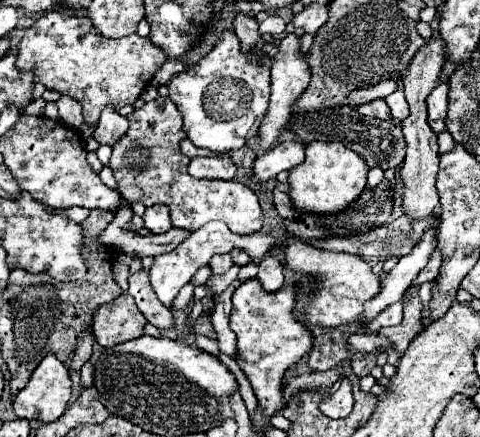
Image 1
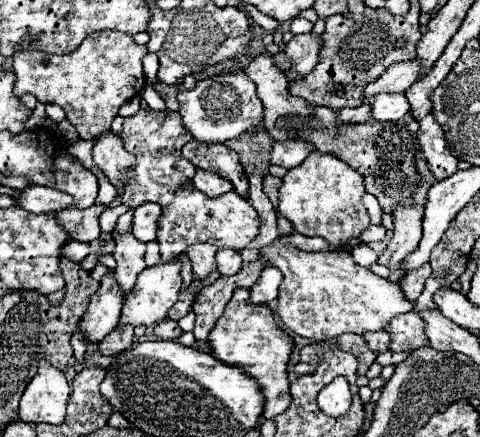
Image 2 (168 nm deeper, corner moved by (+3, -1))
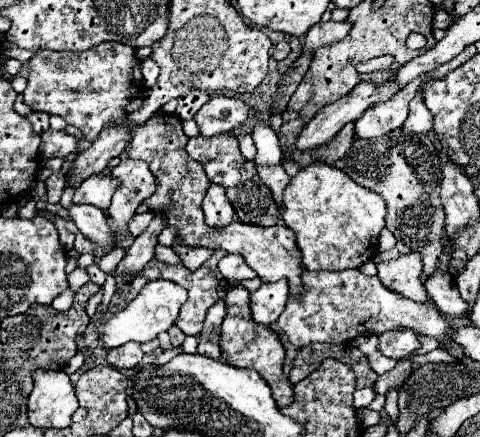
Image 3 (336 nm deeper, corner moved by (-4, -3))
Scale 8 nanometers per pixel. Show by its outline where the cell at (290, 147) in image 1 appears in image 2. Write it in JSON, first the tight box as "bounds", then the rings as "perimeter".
{"bounds":[270,140,314,168],"perimeter":[[[286,140],[286,142],[276,142],[272,148],[270,162],[284,166],[284,168],[296,168],[306,160],[306,156],[314,150],[312,142],[308,140]]]}

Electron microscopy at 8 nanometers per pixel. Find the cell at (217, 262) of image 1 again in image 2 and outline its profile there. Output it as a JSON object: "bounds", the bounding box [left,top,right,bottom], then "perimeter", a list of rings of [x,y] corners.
{"bounds":[184,244,216,278],"perimeter":[[[192,244],[184,250],[184,254],[192,262],[192,272],[198,278],[206,278],[216,270],[216,246],[214,244]]]}

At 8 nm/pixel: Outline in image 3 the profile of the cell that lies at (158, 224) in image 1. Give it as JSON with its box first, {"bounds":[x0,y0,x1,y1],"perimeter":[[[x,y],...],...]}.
{"bounds":[129,212,155,238],"perimeter":[[[143,212],[143,214],[135,214],[131,218],[131,224],[129,224],[129,232],[133,238],[137,238],[143,230],[147,230],[147,226],[151,224],[151,220],[155,218],[153,212]]]}

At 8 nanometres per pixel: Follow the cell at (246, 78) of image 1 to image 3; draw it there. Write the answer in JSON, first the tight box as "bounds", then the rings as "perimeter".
{"bounds":[195,96,251,138],"perimeter":[[[213,96],[201,110],[195,114],[195,122],[199,132],[207,138],[233,132],[245,124],[251,106],[241,98],[227,98],[227,96]]]}

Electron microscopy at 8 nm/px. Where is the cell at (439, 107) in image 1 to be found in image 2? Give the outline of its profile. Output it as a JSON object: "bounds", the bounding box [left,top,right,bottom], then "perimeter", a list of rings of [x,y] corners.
{"bounds":[418,114,458,182],"perimeter":[[[430,114],[420,122],[418,144],[420,144],[420,150],[426,158],[426,162],[428,162],[432,176],[438,182],[458,170],[458,160],[448,152],[444,132],[440,130],[440,124]]]}

